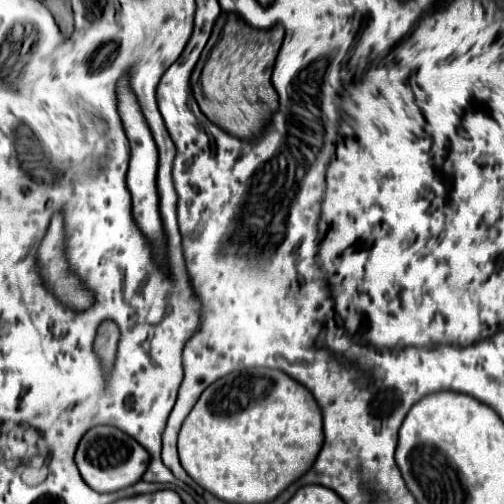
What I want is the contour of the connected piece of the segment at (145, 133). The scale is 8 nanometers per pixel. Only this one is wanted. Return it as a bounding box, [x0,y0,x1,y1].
[118,81,164,263]

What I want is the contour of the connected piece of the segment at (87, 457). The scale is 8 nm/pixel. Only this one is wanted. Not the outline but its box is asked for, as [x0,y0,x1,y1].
[76,425,150,493]

